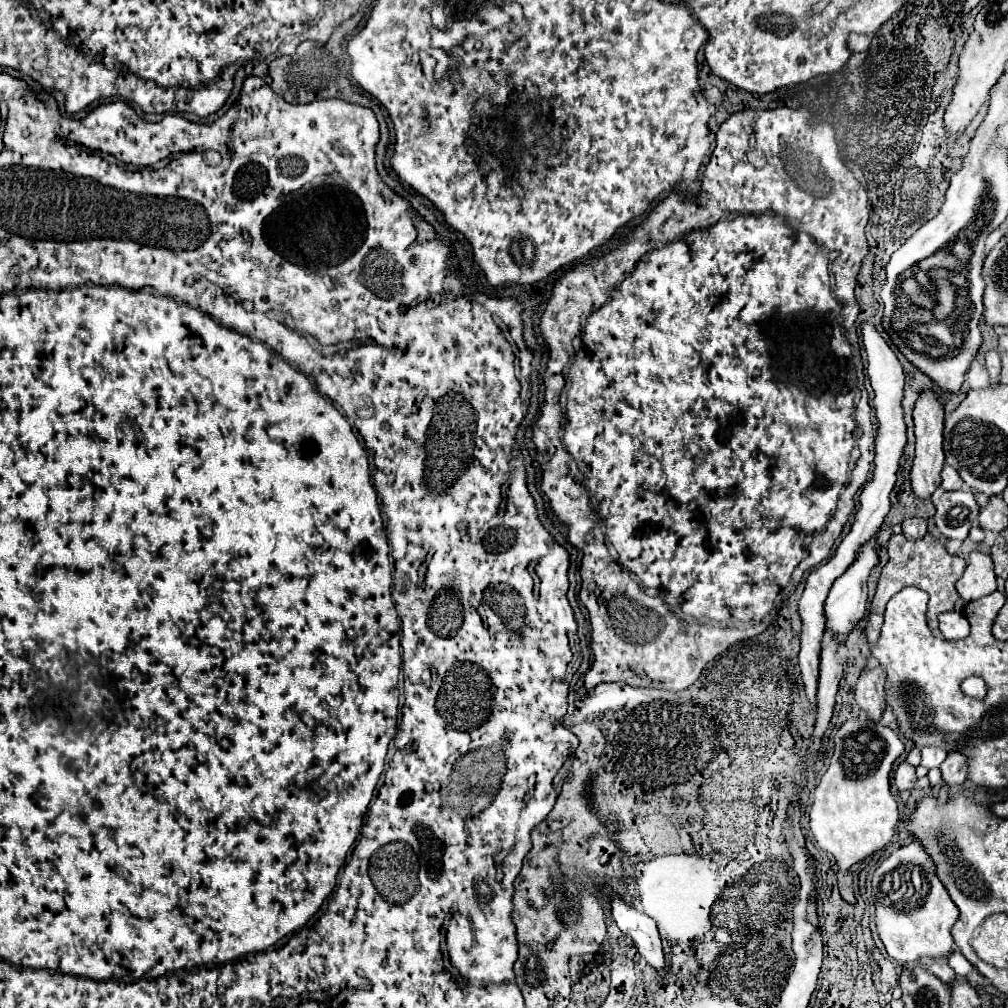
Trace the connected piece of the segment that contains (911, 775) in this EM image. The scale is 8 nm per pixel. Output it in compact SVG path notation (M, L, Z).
M899 763L897 771L895 771L895 787L897 791L903 789L913 789L917 783L917 775L915 775L915 767L911 767L909 763Z

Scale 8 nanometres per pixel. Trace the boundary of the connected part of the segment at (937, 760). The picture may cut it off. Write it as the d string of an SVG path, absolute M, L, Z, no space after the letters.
M921 747L921 765L927 767L927 769L939 767L945 757L947 757L945 749L939 749L939 747Z

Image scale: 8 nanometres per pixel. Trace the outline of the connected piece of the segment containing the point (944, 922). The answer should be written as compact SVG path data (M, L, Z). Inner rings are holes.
M911 841L903 847L899 847L897 851L893 851L889 857L885 857L881 861L881 865L873 873L873 897L875 897L875 907L877 907L877 913L875 913L877 931L879 931L879 937L887 949L889 957L897 959L903 965L919 963L919 961L927 961L927 959L935 959L935 957L947 959L947 955L951 953L951 947L953 947L951 927L959 917L959 909L951 901L941 879L937 877L933 859L929 857L929 853L925 851L925 847L919 841Z

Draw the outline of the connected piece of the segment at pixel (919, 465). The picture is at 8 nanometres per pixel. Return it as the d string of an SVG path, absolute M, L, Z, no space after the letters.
M923 391L921 397L915 403L913 409L913 421L915 421L915 459L911 463L911 489L915 493L915 497L919 499L929 499L935 489L941 485L941 469L945 463L945 455L943 455L943 405L939 403L939 395L933 391Z

